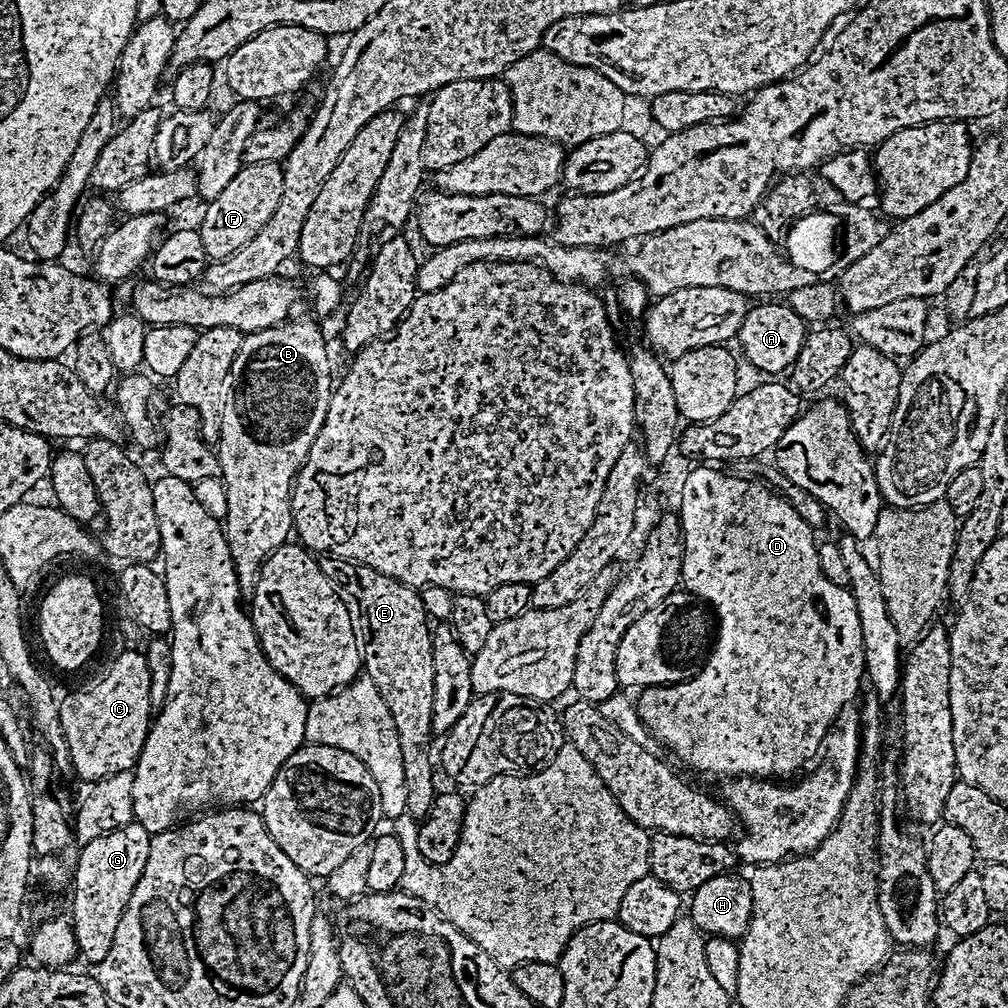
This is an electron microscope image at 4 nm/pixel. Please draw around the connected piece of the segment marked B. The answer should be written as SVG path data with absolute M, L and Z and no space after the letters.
M289 318L283 324L276 324L266 330L249 332L245 335L242 346L238 350L238 358L234 358L232 367L232 383L228 390L228 401L224 407L224 421L218 441L218 455L220 457L220 476L226 486L226 518L222 522L224 537L230 546L230 558L234 562L236 577L240 583L240 591L244 594L251 594L256 589L256 583L260 577L262 566L266 558L278 546L289 543L293 535L292 527L292 484L296 481L296 476L300 468L306 462L310 454L310 446L314 446L314 438L318 438L318 430L322 430L322 422L326 418L328 403L332 397L334 387L334 376L332 380L332 364L328 361L328 344L324 341L324 336L320 333L320 328L312 320L296 320Z

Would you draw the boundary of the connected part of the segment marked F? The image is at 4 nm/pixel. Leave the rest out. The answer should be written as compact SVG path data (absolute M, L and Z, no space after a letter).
M276 162L243 165L222 194L207 201L204 221L198 224L202 246L206 246L209 261L221 260L246 246L270 222L282 198L283 167Z

